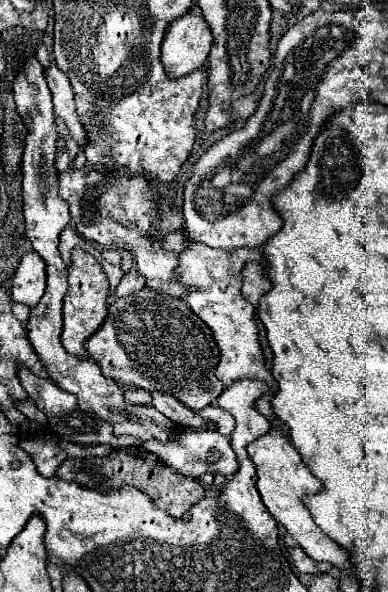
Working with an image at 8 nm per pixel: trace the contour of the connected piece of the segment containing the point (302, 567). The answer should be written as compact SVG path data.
M293 547L293 549L291 549L291 559L293 559L295 567L297 567L301 573L311 573L311 575L315 575L315 573L325 573L325 571L329 571L329 569L333 567L331 563L317 563L317 561L313 561L309 555L305 555L305 551L303 551L301 547Z

